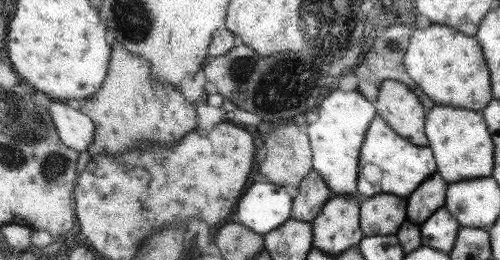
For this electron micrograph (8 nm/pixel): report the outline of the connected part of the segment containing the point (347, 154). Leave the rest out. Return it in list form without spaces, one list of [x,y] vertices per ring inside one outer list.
[[[358,89],[336,90],[330,94],[320,108],[317,121],[310,123],[309,133],[313,148],[313,165],[336,195],[358,195],[359,173],[361,172],[361,151],[365,146],[368,129],[378,116],[376,104],[367,99]]]

